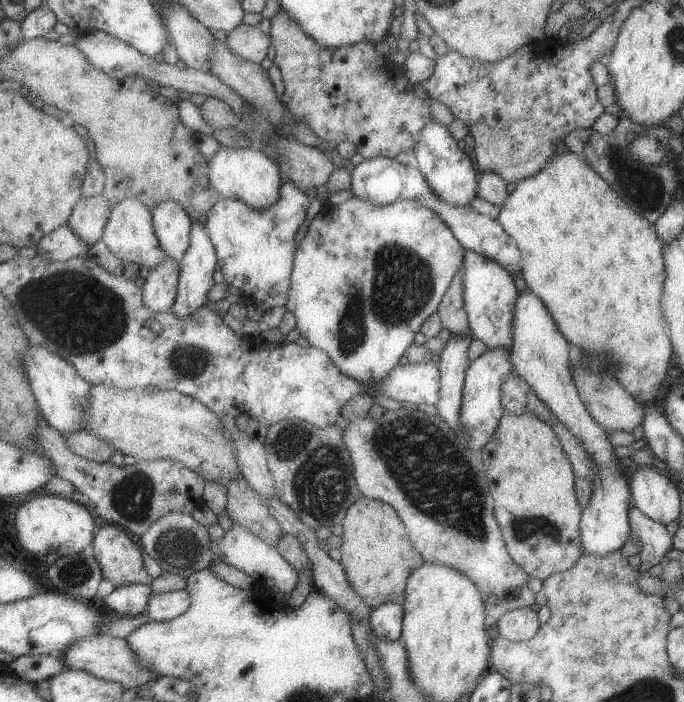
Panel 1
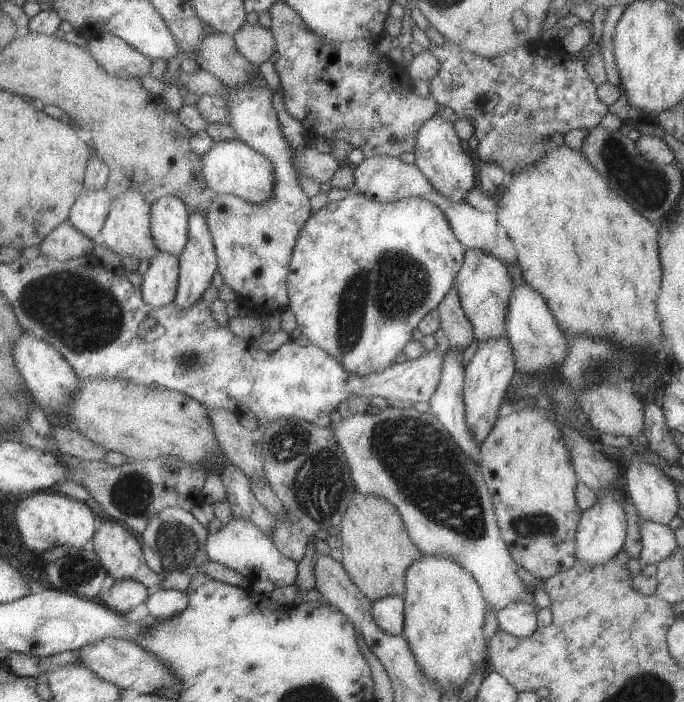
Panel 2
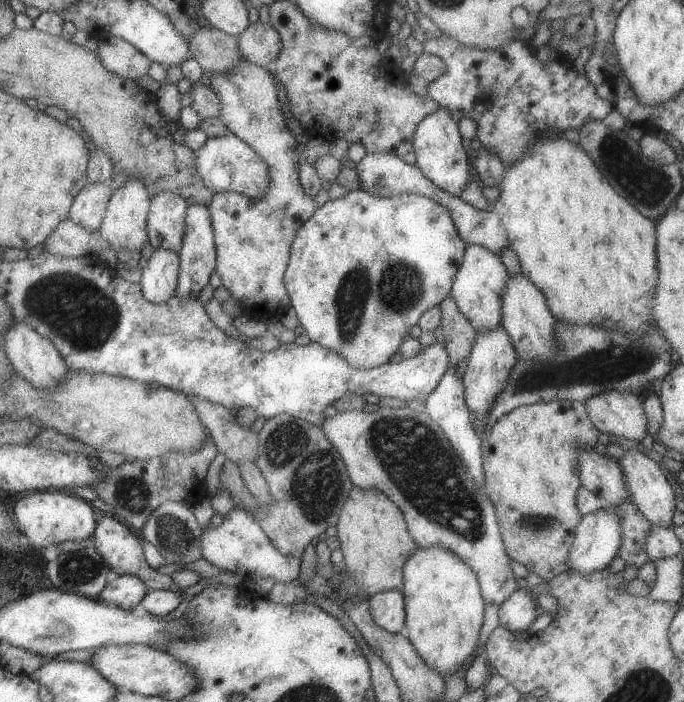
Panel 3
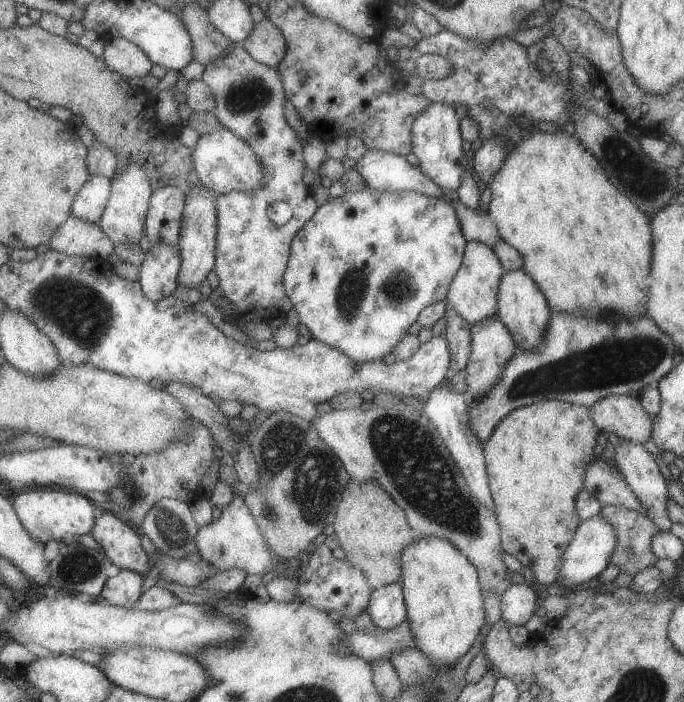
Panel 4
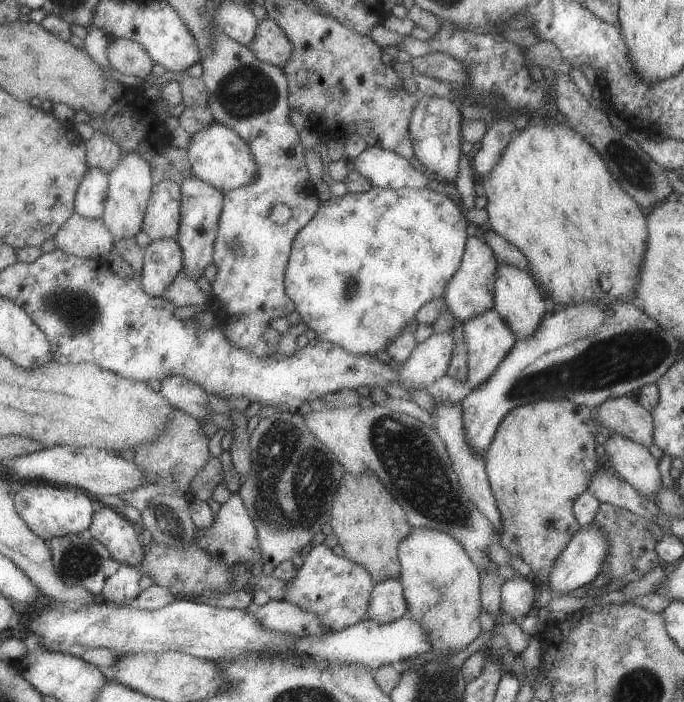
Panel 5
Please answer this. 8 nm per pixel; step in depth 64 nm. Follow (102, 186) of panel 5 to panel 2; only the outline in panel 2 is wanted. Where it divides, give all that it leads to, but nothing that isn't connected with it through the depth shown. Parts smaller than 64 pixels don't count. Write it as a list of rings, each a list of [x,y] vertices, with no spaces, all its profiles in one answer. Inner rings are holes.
[[[105,188],[97,192],[83,190],[69,210],[69,222],[79,234],[91,238],[93,242],[99,242],[99,234],[109,214],[109,208],[111,198]]]

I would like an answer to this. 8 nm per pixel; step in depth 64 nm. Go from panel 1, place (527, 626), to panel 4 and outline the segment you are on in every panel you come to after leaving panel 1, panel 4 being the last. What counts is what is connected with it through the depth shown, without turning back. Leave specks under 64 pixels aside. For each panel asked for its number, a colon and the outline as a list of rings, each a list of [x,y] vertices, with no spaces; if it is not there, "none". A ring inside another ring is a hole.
2: [[[525,602],[509,604],[505,610],[495,614],[499,620],[499,632],[507,632],[517,640],[525,640],[537,630],[535,614],[537,610],[531,604]]]
3: [[[517,590],[499,606],[499,626],[505,626],[509,632],[529,632],[531,622],[535,620],[535,596],[529,590]]]
4: [[[511,584],[501,596],[501,620],[505,620],[507,626],[525,626],[525,622],[537,612],[537,604],[535,586]]]

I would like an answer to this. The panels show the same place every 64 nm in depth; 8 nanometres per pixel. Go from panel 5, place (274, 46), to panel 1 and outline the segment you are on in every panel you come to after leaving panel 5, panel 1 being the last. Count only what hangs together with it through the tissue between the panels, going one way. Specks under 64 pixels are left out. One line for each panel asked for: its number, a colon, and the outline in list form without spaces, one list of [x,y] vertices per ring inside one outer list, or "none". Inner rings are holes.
1: [[[239,24],[229,34],[225,34],[223,42],[235,56],[241,56],[253,64],[261,64],[269,46],[269,38],[259,30],[259,26],[253,28],[245,24]]]
2: [[[243,24],[231,38],[235,42],[237,52],[257,68],[267,62],[275,52],[275,40],[271,30],[265,30],[259,24]]]
3: [[[259,20],[255,24],[249,24],[239,36],[237,36],[239,52],[243,60],[269,68],[277,60],[281,52],[279,34],[271,24],[261,24]]]
4: [[[265,16],[263,20],[255,22],[249,36],[239,42],[239,46],[259,64],[275,68],[285,56],[285,38],[281,30]]]

